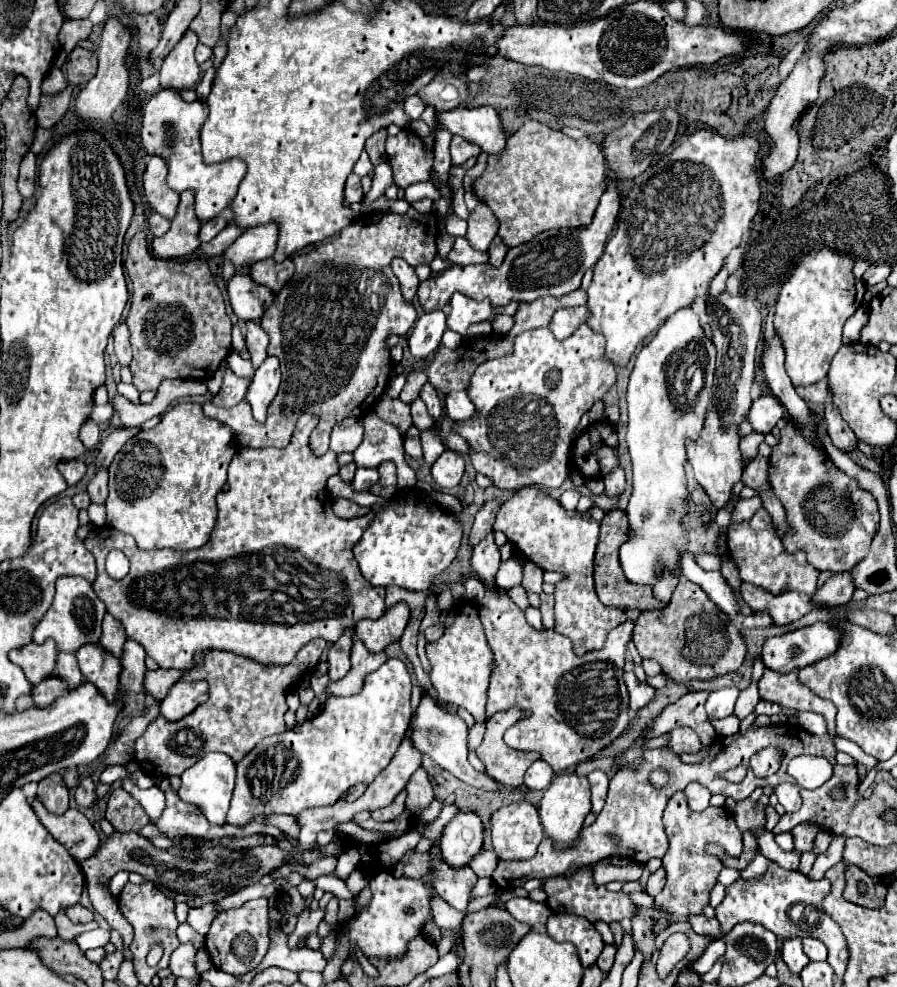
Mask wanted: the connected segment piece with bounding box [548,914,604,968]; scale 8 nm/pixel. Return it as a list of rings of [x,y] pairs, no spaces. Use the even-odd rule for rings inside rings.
[[[552,914],[548,918],[548,936],[556,942],[572,942],[584,968],[594,964],[604,948],[604,940],[594,924],[576,914]]]

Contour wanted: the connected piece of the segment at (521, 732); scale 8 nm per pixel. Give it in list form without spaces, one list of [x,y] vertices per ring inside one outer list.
[[[486,592],[482,598],[480,620],[496,656],[486,718],[490,720],[506,708],[528,712],[528,716],[506,730],[504,742],[508,746],[540,752],[552,770],[562,770],[562,766],[576,766],[578,756],[594,756],[624,732],[630,722],[630,706],[622,676],[626,648],[632,640],[632,620],[626,620],[608,634],[602,652],[588,652],[588,656],[576,656],[572,642],[554,630],[538,632],[530,628],[522,610],[510,598],[502,598],[496,592]]]

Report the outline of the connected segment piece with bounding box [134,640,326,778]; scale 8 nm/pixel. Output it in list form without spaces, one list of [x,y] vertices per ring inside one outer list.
[[[312,640],[306,644],[292,664],[280,668],[262,668],[252,660],[240,660],[228,652],[206,650],[202,660],[194,664],[180,680],[182,682],[208,682],[208,700],[200,704],[184,720],[168,722],[159,715],[146,732],[136,740],[134,758],[144,772],[154,778],[182,776],[184,770],[202,760],[208,752],[224,752],[234,762],[240,762],[260,740],[286,730],[284,714],[288,712],[286,694],[296,690],[302,678],[312,676],[326,640]]]

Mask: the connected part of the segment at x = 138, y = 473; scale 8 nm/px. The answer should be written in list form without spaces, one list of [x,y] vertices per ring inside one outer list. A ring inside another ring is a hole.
[[[184,402],[174,406],[162,416],[158,426],[146,432],[138,432],[134,438],[130,438],[112,460],[108,468],[108,524],[124,534],[130,534],[140,550],[194,550],[204,546],[216,522],[216,494],[226,484],[228,464],[234,458],[234,454],[236,450],[232,448],[232,432],[226,424],[206,418],[200,404]]]

